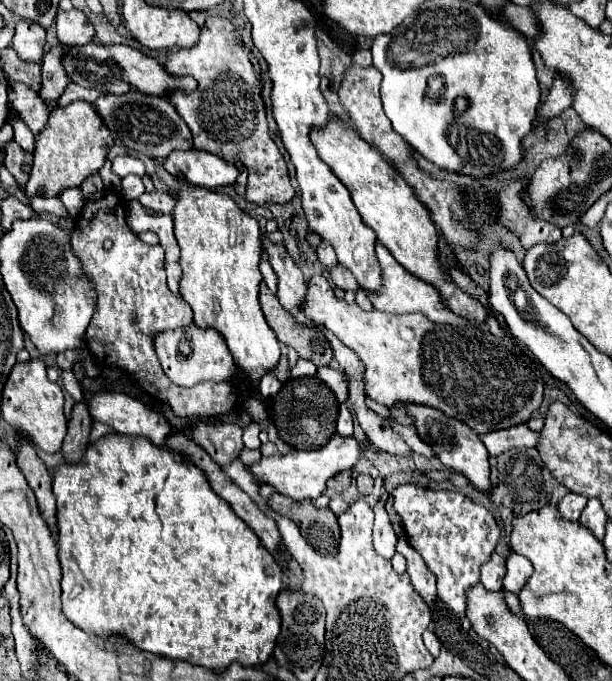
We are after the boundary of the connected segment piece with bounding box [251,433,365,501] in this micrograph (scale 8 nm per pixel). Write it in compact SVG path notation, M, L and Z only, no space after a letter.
M335 433L327 445L313 451L291 451L289 455L275 455L275 457L263 457L257 465L251 465L251 471L255 477L259 477L263 483L273 485L281 495L287 495L295 501L303 499L315 499L325 491L327 479L335 477L343 471L353 471L361 455L365 453L365 443L357 437L343 437Z

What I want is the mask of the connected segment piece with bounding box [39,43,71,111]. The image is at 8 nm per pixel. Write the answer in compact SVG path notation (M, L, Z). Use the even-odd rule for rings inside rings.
M63 43L49 49L49 53L41 61L41 75L43 75L43 87L41 97L49 103L51 111L55 109L55 101L61 97L65 87L71 83L65 69L63 69L63 57L67 55L67 47Z

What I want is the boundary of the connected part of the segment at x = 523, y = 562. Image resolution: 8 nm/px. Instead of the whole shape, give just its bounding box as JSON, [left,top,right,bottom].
[503,553,533,595]

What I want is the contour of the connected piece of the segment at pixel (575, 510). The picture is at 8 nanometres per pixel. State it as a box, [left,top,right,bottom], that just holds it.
[557,493,587,521]

